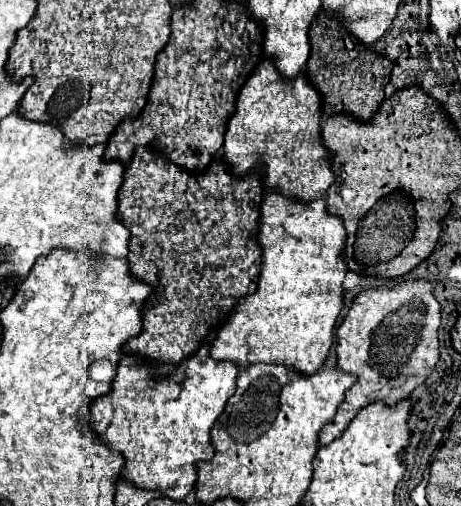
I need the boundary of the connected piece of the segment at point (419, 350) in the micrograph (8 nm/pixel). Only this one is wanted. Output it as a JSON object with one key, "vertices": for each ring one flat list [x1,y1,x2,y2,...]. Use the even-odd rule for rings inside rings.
{"vertices":[[409,278,395,286,365,288,355,296,345,320,337,328,337,366,343,368,345,372,357,374,357,382,345,392,345,400,337,408,333,420,329,420,325,428,321,428,319,444,329,444,337,436,341,436,349,426,349,422,355,418,355,414,369,402,397,404,427,380,427,370,433,368,439,360,439,326,441,326,439,312,441,308,433,296,433,284,421,278,419,280]]}

